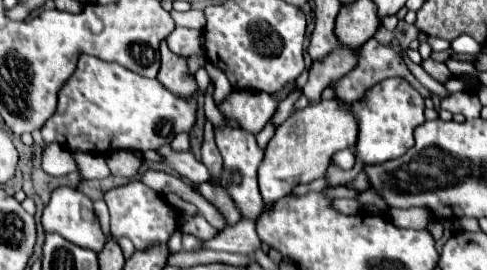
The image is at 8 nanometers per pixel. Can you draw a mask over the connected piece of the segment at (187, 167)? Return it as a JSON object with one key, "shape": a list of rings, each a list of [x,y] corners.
{"shape":[[[167,143],[167,145],[161,145],[157,149],[157,153],[163,157],[163,161],[175,169],[179,175],[183,175],[185,179],[189,179],[191,183],[203,183],[207,179],[211,179],[209,171],[205,169],[205,165],[201,161],[197,161],[193,157],[193,153],[189,151],[173,151],[173,147]]]}

